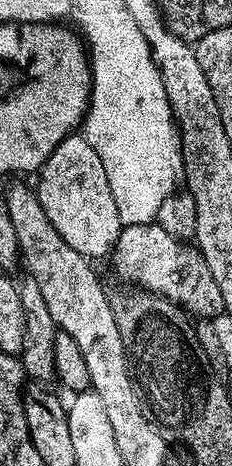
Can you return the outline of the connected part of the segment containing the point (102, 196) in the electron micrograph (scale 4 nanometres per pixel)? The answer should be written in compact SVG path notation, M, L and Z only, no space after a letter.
M82 133L70 134L47 158L47 163L38 171L39 186L37 193L41 208L45 208L45 216L61 232L61 240L69 244L77 252L81 252L88 260L96 260L102 256L110 255L115 248L115 241L119 238L119 233L124 228L121 216L117 212L117 203L113 200L113 192L109 192L109 180L105 177L105 168L101 164L101 159L97 157L97 152L93 152L93 144L89 144Z

